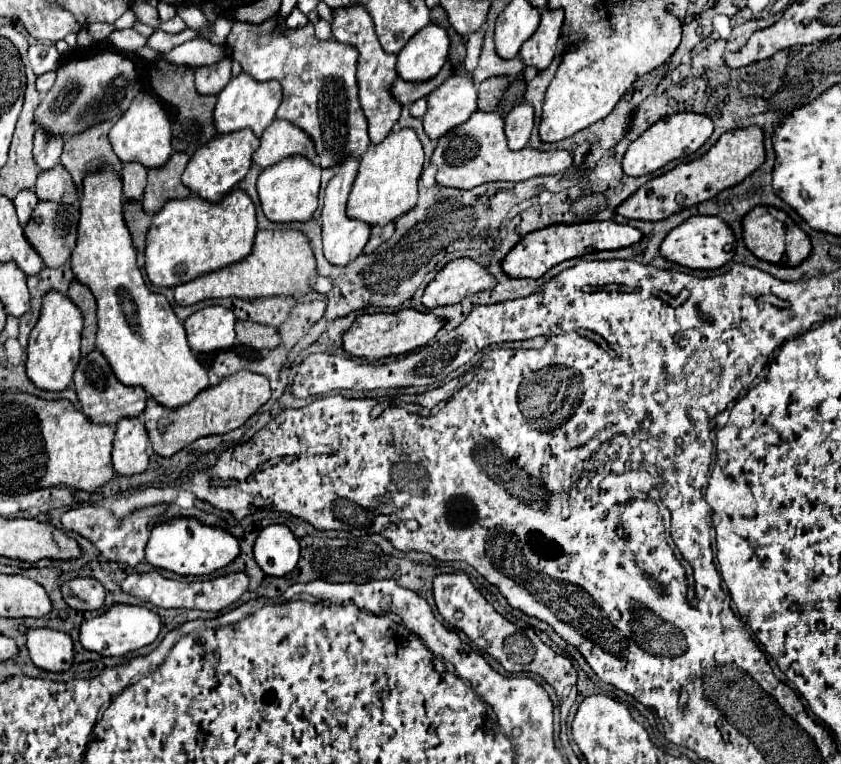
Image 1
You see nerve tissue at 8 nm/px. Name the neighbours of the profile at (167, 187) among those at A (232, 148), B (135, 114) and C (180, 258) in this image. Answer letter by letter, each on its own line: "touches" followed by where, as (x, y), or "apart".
A: touches (181, 177)
B: touches (161, 164)
C: touches (170, 199)

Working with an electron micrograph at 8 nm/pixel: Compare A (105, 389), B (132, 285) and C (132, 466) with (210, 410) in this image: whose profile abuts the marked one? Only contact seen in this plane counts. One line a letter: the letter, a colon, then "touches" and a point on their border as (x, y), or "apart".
A: touches (144, 407)
B: touches (177, 406)
C: touches (145, 429)

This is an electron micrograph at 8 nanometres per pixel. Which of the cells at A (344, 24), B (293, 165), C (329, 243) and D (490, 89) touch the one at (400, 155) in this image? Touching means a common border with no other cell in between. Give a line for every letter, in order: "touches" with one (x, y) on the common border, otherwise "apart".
A: touches (384, 137)
B: apart
C: touches (347, 199)
D: apart

